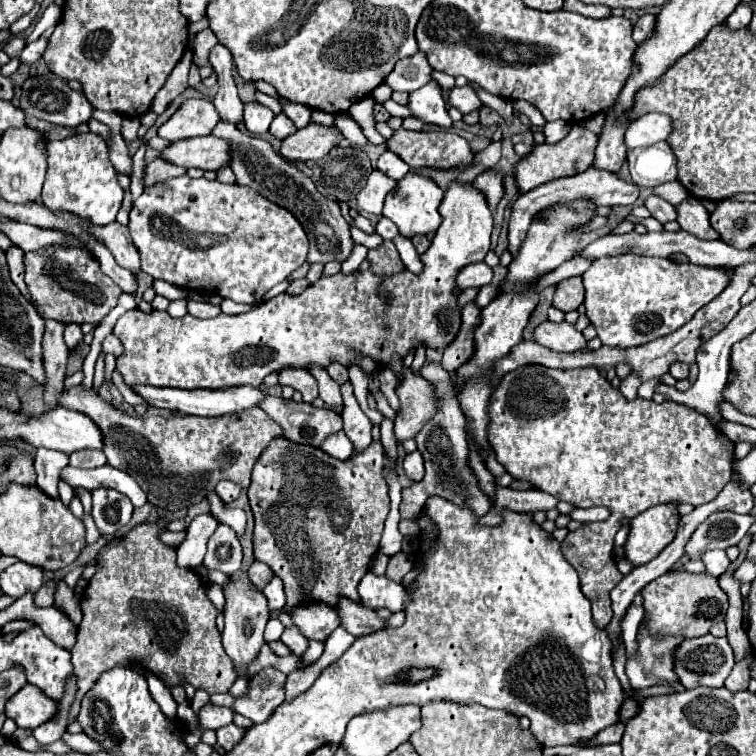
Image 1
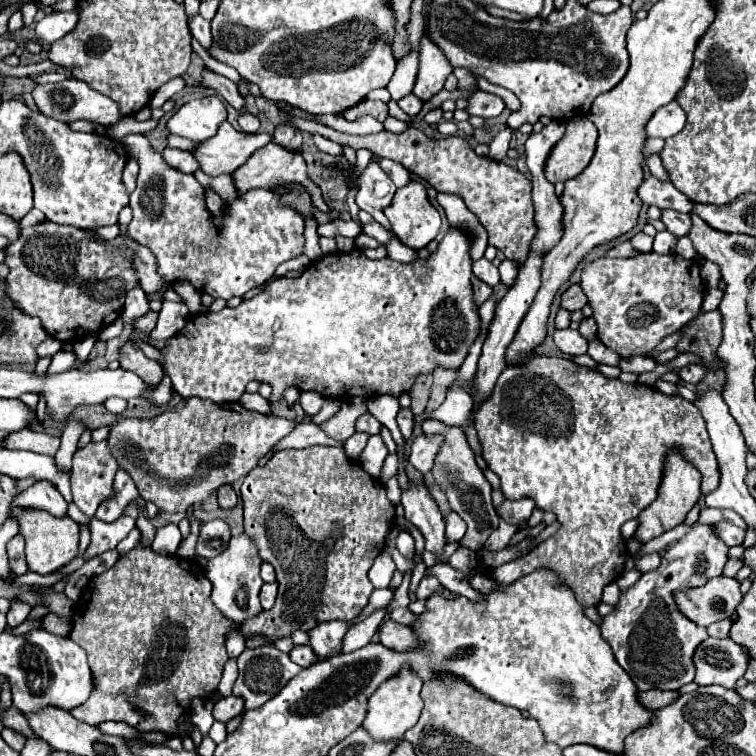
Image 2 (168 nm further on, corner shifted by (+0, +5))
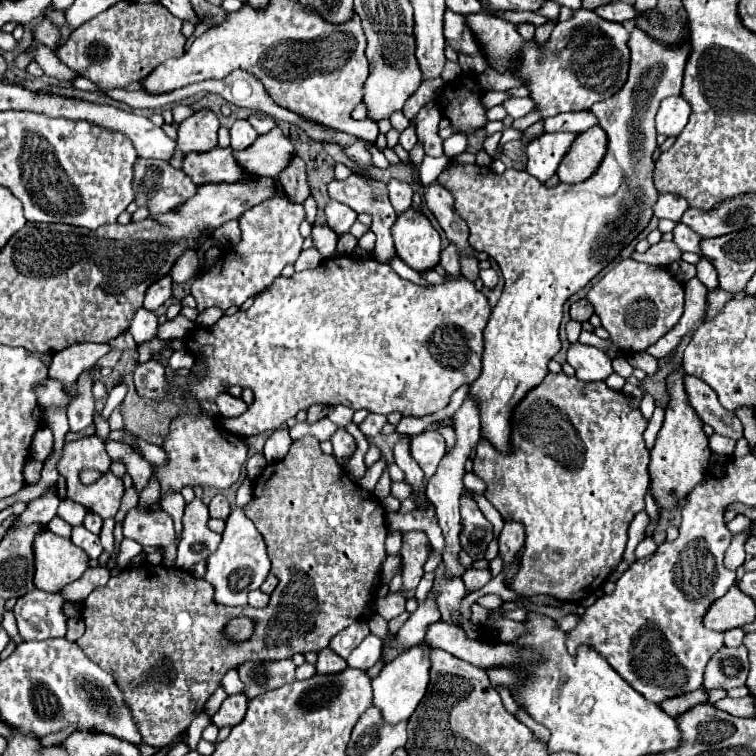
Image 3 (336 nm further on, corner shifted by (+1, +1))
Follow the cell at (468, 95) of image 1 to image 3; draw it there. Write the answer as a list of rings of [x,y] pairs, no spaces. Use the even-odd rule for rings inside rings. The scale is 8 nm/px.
[[[509,98],[503,106],[511,118],[521,118],[535,110],[535,102],[531,102],[531,98]]]

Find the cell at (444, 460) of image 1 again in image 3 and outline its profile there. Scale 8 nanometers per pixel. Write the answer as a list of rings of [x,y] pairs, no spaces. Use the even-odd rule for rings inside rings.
[[[464,490],[460,498],[461,548],[471,556],[475,550],[485,550],[493,540],[493,526],[479,510],[472,498],[472,492]]]

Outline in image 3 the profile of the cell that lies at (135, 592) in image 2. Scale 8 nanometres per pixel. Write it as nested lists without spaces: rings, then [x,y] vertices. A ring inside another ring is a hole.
[[[303,436],[293,442],[283,460],[269,464],[261,472],[245,514],[265,538],[271,572],[279,578],[265,608],[247,610],[245,606],[229,608],[217,604],[213,600],[213,586],[207,580],[197,580],[181,568],[155,568],[149,562],[125,568],[119,576],[109,578],[105,586],[95,588],[83,602],[81,616],[87,630],[77,644],[97,666],[113,674],[125,694],[133,720],[141,728],[145,744],[161,748],[187,730],[191,720],[205,710],[205,702],[221,686],[221,678],[231,668],[239,668],[243,662],[269,662],[291,658],[293,654],[321,652],[335,634],[353,622],[365,620],[365,612],[375,600],[381,584],[381,564],[387,558],[385,510],[381,510],[379,500],[371,492],[345,474],[333,456],[321,452],[315,436]],[[235,616],[249,616],[255,622],[251,640],[237,644],[223,638],[225,622]]]

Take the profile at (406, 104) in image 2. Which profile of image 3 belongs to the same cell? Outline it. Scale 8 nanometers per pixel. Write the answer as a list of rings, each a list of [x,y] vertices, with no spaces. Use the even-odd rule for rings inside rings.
[[[409,126],[407,130],[401,132],[401,136],[399,136],[399,146],[401,146],[403,150],[409,152],[409,150],[415,146],[415,142],[417,142],[417,134],[415,134],[415,128],[413,128],[413,126]]]

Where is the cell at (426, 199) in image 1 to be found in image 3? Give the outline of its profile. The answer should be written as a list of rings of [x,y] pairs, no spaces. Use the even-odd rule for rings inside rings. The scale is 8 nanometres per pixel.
[[[413,208],[407,214],[399,214],[393,224],[393,240],[397,256],[413,270],[425,272],[439,264],[441,238],[431,222],[415,212]]]

